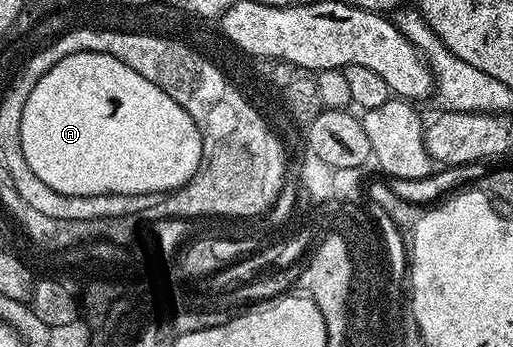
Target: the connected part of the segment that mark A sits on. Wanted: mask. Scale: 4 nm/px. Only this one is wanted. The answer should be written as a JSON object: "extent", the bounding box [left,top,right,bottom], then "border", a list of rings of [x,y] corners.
{"extent":[21,52,201,196],"border":[[[79,52],[59,60],[31,88],[27,104],[23,104],[21,139],[37,174],[67,196],[103,196],[103,192],[162,196],[193,181],[201,167],[201,137],[195,122],[123,60],[99,52]]]}

